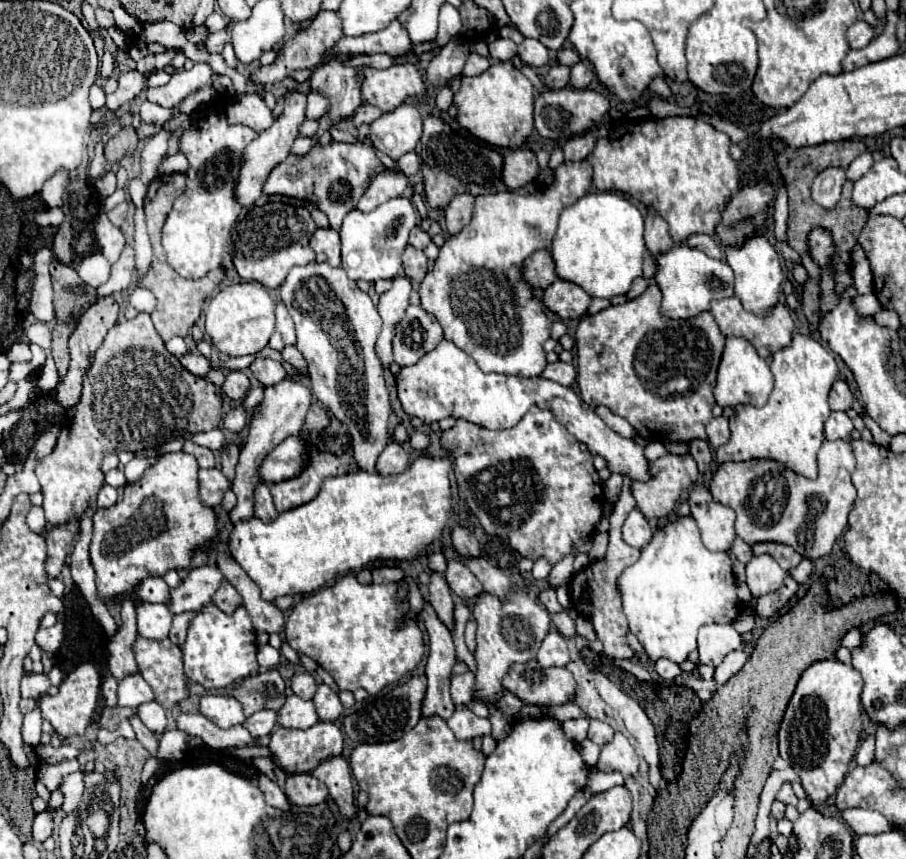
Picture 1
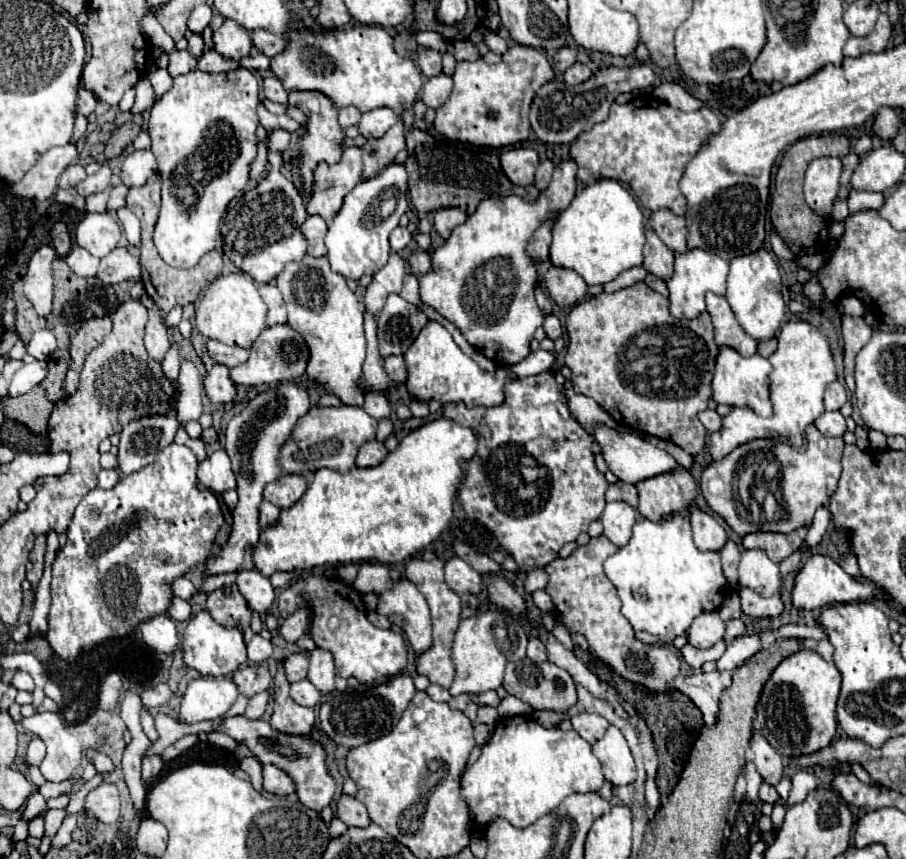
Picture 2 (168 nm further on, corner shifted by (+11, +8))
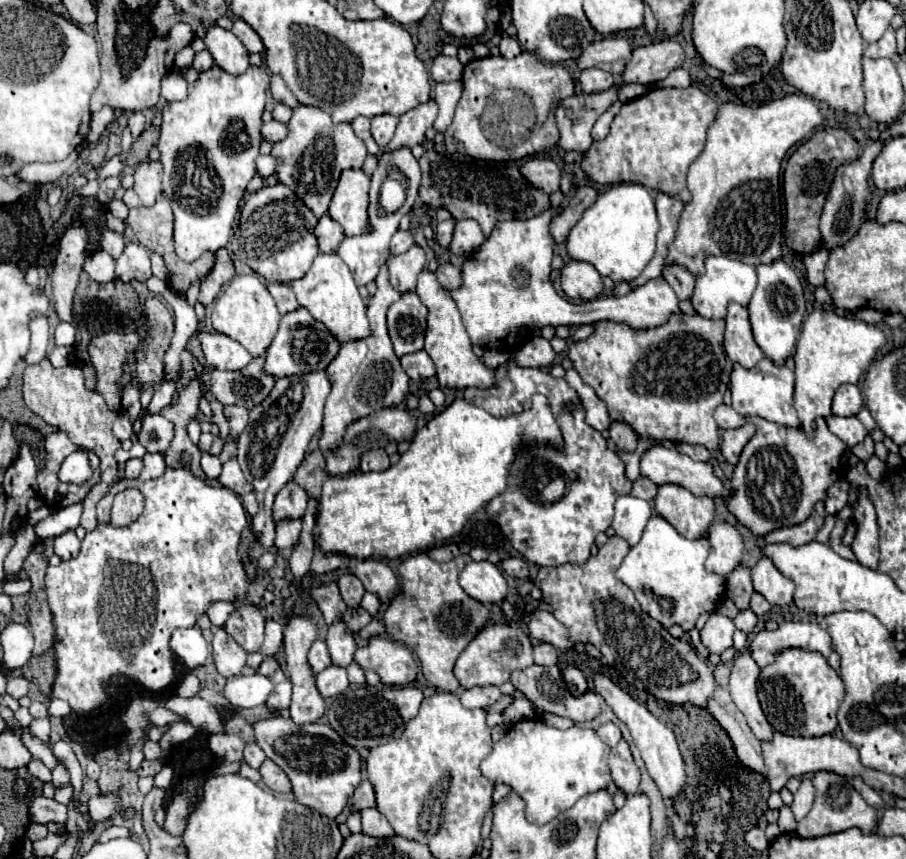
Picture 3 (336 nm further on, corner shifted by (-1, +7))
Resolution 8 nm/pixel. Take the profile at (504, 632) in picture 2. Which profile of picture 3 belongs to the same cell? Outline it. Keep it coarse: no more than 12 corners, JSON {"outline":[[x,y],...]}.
{"outline":[[488,623],[460,653],[464,689],[534,663],[522,625]]}

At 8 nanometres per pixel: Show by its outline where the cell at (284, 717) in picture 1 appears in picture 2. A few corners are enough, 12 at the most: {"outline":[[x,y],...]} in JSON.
{"outline":[[308,678],[294,682],[290,694],[298,704],[314,706],[320,690]]}

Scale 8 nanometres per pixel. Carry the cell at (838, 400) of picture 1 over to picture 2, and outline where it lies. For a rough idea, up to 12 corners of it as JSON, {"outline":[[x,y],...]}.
{"outline":[[842,382],[826,388],[826,410],[840,410],[848,400]]}

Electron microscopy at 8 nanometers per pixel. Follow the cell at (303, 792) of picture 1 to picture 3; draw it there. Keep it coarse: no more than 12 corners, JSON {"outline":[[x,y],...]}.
{"outline":[[270,759],[260,767],[262,781],[276,793],[290,795],[288,775]]}

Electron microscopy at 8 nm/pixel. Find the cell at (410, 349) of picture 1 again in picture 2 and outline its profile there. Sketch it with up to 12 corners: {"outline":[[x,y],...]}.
{"outline":[[390,294],[378,314],[380,354],[404,354],[428,318]]}

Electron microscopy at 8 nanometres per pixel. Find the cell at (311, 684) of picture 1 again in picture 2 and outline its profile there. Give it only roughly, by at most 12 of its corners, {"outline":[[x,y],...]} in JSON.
{"outline":[[290,654],[284,662],[288,682],[304,680],[308,654]]}

